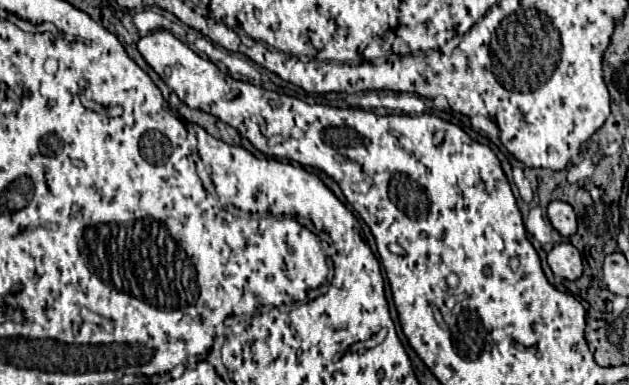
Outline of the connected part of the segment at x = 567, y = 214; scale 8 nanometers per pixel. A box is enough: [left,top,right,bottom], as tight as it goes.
[547,200,577,238]

